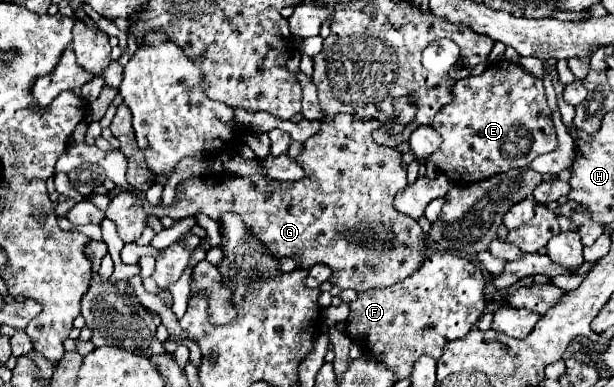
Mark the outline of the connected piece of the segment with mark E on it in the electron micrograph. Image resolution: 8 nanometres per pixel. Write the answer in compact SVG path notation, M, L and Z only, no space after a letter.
M508 61L488 65L484 73L460 79L452 93L452 103L442 107L432 123L444 139L442 147L421 160L412 152L406 153L404 163L434 163L454 183L476 183L508 169L528 167L538 155L558 147L542 79L520 65Z

